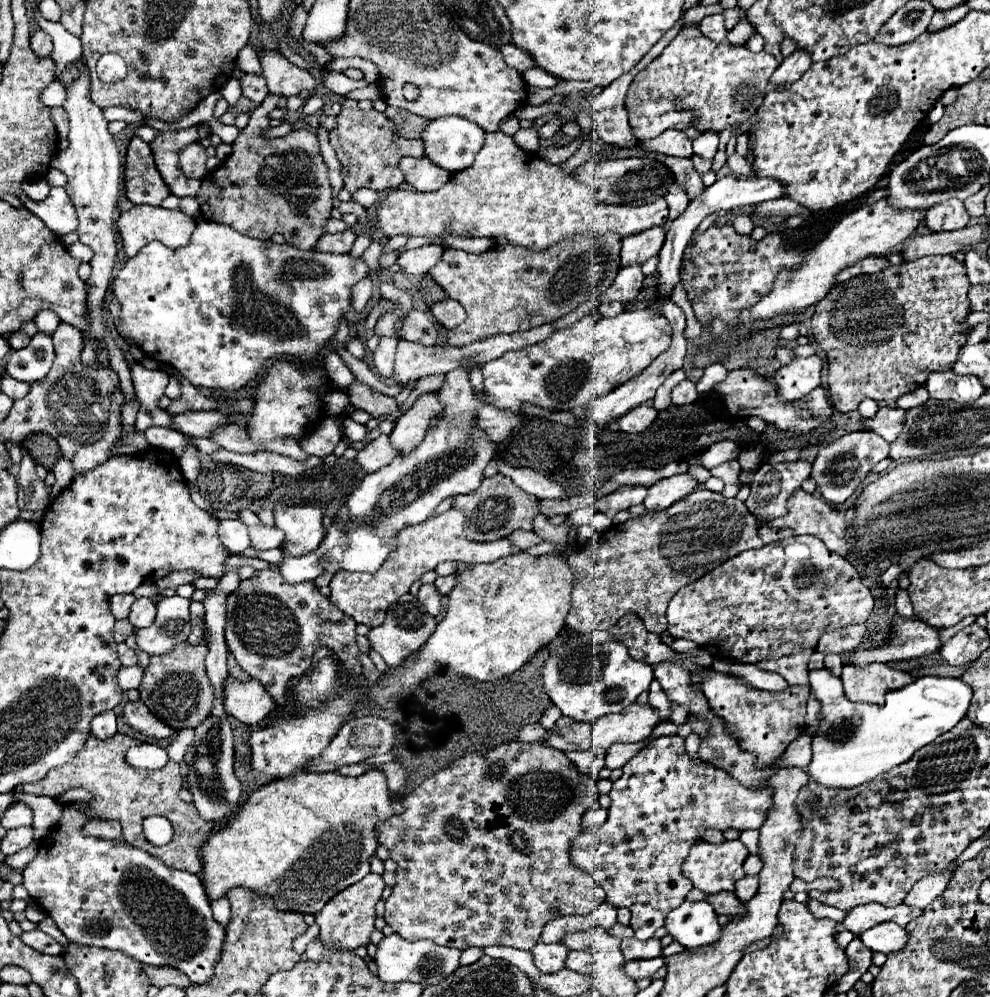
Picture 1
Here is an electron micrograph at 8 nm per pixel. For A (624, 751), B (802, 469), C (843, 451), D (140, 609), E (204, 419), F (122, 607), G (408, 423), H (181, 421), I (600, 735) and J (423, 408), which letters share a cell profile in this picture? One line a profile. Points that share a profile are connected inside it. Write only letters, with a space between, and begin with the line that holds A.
A
B
C
D
E H
F
G J
I

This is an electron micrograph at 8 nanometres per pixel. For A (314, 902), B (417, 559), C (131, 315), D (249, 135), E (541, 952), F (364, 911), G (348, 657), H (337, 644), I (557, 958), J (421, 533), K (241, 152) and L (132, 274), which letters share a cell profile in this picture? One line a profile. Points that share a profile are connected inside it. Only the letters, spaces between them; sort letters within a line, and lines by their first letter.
A
B J
C L
D K
E I
F
G H

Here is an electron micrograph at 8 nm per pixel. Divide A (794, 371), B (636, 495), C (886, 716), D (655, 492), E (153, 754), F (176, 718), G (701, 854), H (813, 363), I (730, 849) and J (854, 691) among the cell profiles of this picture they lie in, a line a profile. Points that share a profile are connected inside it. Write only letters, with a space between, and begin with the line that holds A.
A H
B
C
D
E
F
G I
J

